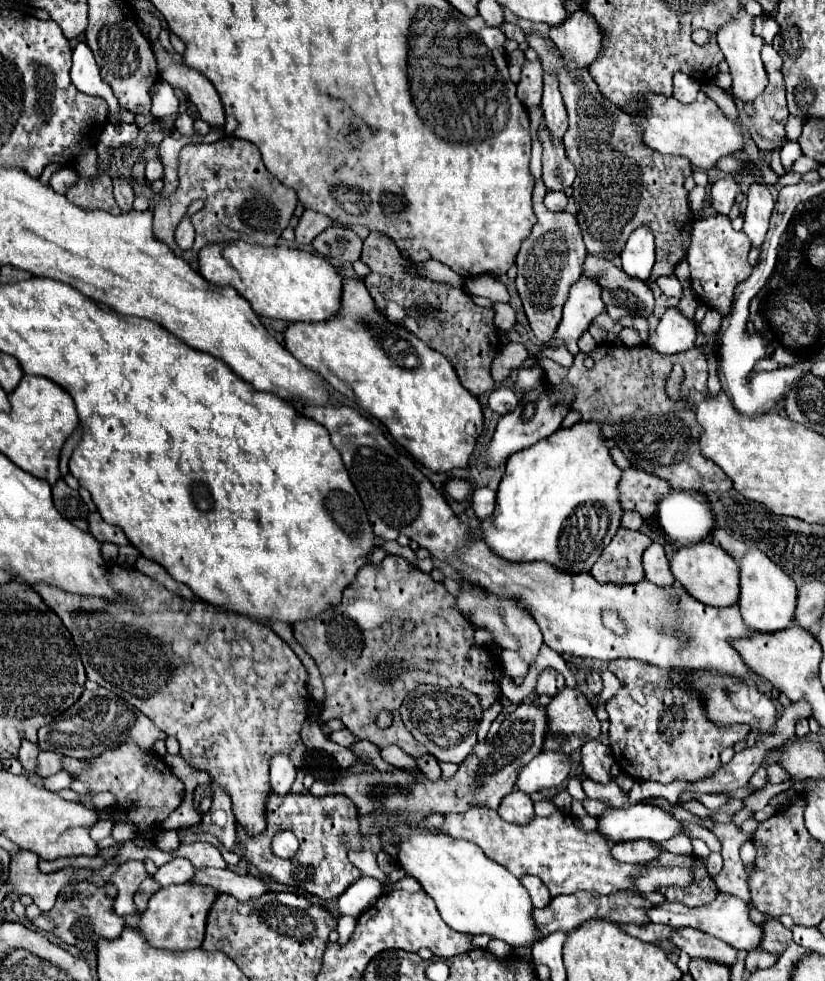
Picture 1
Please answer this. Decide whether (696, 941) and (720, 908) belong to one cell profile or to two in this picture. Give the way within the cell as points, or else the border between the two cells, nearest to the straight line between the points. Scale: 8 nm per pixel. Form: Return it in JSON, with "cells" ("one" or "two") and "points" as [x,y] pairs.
{"cells":"two","points":[[678,929],[685,927],[698,929],[703,933],[707,933],[707,935],[721,939],[721,941],[728,943],[731,947],[738,950]]}

